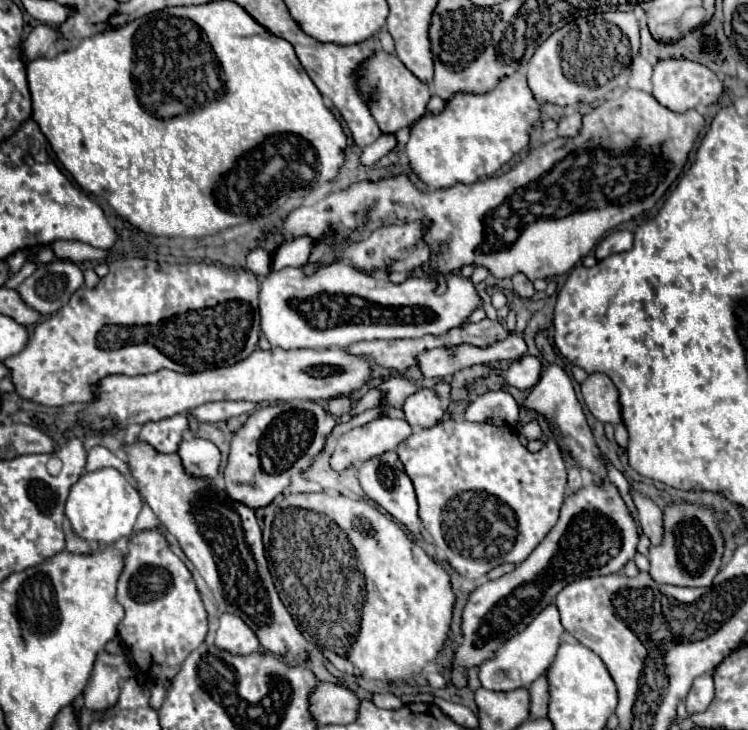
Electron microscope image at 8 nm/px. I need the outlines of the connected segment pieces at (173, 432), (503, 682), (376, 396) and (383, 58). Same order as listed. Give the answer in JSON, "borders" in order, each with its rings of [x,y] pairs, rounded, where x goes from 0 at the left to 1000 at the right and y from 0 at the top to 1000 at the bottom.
{"borders":[[[[233,568],[217,577],[193,579],[184,601],[195,601],[195,607],[211,612],[217,621],[233,621],[243,607],[246,590],[251,590],[249,568]]],[[[741,829],[730,832],[725,840],[719,840],[711,848],[711,853],[701,864],[674,878],[660,892],[660,900],[650,903],[642,911],[644,941],[655,947],[684,947],[693,941],[709,941],[709,936],[714,936],[714,930],[719,930],[719,925],[725,925],[725,919],[730,919],[738,911],[743,892],[751,881],[751,867],[754,867],[754,859],[749,853],[746,834]]],[[[497,530],[497,533],[492,533],[492,538],[484,544],[484,547],[479,547],[479,552],[471,558],[471,563],[468,566],[463,566],[460,571],[457,571],[457,577],[465,577],[465,574],[471,574],[473,568],[479,568],[481,563],[489,563],[489,560],[495,560],[495,558],[503,558],[505,552],[511,552],[513,549],[513,536],[508,533],[508,530]]],[[[511,67],[503,70],[500,78],[484,86],[479,103],[481,127],[492,141],[511,182],[529,182],[570,155],[570,144],[575,138],[575,119],[559,105],[553,105],[529,75],[521,75]]]]}

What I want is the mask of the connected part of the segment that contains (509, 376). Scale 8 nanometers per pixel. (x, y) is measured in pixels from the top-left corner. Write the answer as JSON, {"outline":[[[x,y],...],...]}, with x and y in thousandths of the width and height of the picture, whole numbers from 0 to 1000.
{"outline":[[[701,486],[698,492],[690,492],[682,505],[676,508],[676,525],[690,533],[709,533],[719,525],[725,508],[725,497],[719,489]]]}

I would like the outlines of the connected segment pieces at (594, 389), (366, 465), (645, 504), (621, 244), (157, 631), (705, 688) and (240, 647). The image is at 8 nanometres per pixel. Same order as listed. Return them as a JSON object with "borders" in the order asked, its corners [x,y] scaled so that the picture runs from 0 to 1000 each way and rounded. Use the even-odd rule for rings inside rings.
{"borders":[[[[791,511],[778,525],[778,544],[786,563],[805,579],[826,582],[832,577],[829,568],[829,538],[818,519],[807,511]]],[[[516,618],[505,626],[497,626],[492,632],[484,632],[479,637],[479,656],[487,670],[487,675],[505,689],[511,697],[516,697],[529,714],[540,716],[556,736],[561,736],[561,711],[559,711],[559,692],[553,678],[553,664],[548,662],[548,653],[540,648],[540,640],[529,623],[529,618]]],[[[842,664],[842,678],[850,692],[853,714],[856,714],[861,733],[869,736],[872,747],[880,747],[885,741],[885,697],[869,681],[850,673],[845,664]]],[[[821,316],[813,325],[807,325],[799,338],[797,338],[797,355],[807,355],[810,349],[818,347],[829,347],[829,344],[840,344],[845,341],[845,319],[842,316]]],[[[211,725],[187,727],[174,738],[166,782],[158,793],[158,826],[168,837],[158,859],[160,875],[182,897],[182,905],[184,889],[198,889],[203,927],[214,927],[222,938],[227,938],[227,930],[243,911],[243,903],[249,903],[249,897],[273,878],[278,856],[275,834],[257,785],[246,768],[227,755],[225,741]]],[[[939,925],[925,936],[925,944],[917,955],[917,974],[925,977],[939,977],[947,971],[949,960],[955,958],[955,936],[949,925]]],[[[310,840],[294,842],[286,881],[302,892],[313,892],[316,897],[334,897],[348,889],[342,867],[318,842]]]]}

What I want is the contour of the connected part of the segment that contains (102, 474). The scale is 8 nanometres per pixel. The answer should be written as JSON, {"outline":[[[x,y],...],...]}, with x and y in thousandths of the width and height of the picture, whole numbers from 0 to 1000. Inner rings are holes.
{"outline":[[[150,640],[112,648],[96,664],[88,686],[88,708],[94,711],[99,730],[115,741],[134,741],[142,747],[176,730],[187,697],[190,697],[190,684],[182,667],[158,642]]]}

